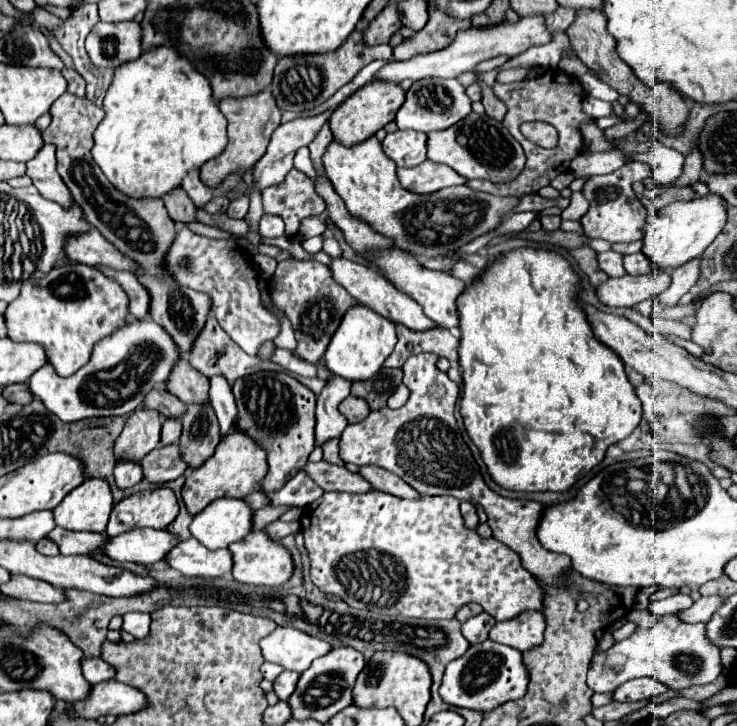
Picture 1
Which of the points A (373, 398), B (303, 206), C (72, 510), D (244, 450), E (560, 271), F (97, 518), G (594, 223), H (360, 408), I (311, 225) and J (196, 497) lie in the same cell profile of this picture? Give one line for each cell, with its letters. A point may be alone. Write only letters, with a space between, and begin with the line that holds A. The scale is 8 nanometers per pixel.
A
B
C F
D J
E
G
H
I

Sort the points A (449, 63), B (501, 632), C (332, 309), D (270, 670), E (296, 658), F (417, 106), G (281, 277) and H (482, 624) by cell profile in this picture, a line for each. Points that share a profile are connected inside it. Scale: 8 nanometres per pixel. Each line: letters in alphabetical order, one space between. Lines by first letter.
A
B
C G
D
E
F
H

